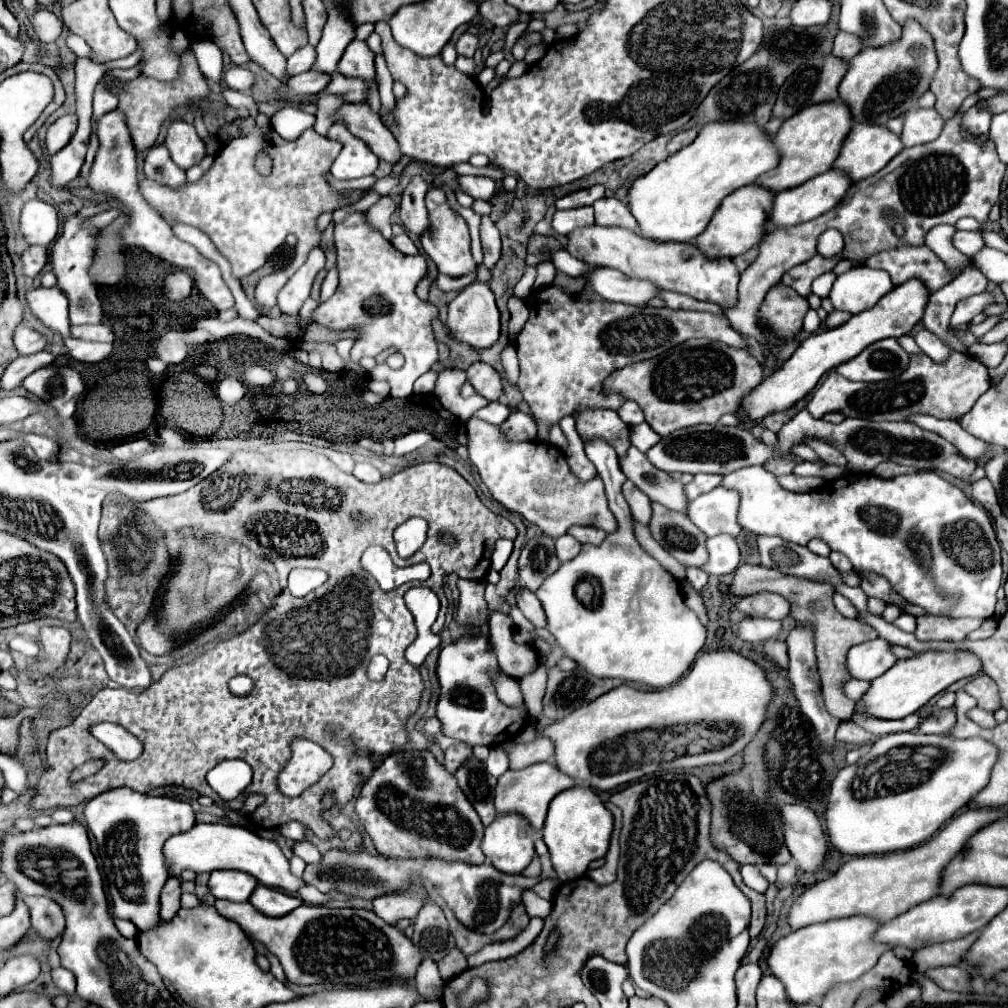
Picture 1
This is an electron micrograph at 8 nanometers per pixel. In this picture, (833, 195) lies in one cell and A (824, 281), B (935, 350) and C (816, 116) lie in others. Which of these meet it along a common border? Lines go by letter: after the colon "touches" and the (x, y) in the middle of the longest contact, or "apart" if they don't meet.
A: apart
B: apart
C: touches (806, 180)

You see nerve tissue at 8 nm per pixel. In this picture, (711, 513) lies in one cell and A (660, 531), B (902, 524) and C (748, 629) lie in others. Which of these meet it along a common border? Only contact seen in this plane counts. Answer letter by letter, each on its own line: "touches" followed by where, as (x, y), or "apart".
A: touches (696, 526)
B: touches (739, 504)
C: apart

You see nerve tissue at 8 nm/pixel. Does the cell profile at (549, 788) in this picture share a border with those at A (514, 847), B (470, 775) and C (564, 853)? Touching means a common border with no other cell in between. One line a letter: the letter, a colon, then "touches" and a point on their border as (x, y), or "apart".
A: touches (524, 817)
B: touches (494, 797)
C: touches (551, 802)

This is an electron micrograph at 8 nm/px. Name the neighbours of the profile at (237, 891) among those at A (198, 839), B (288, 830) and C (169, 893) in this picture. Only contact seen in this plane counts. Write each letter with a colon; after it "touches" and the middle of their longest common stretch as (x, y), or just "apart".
A: touches (237, 870)
B: apart
C: apart

